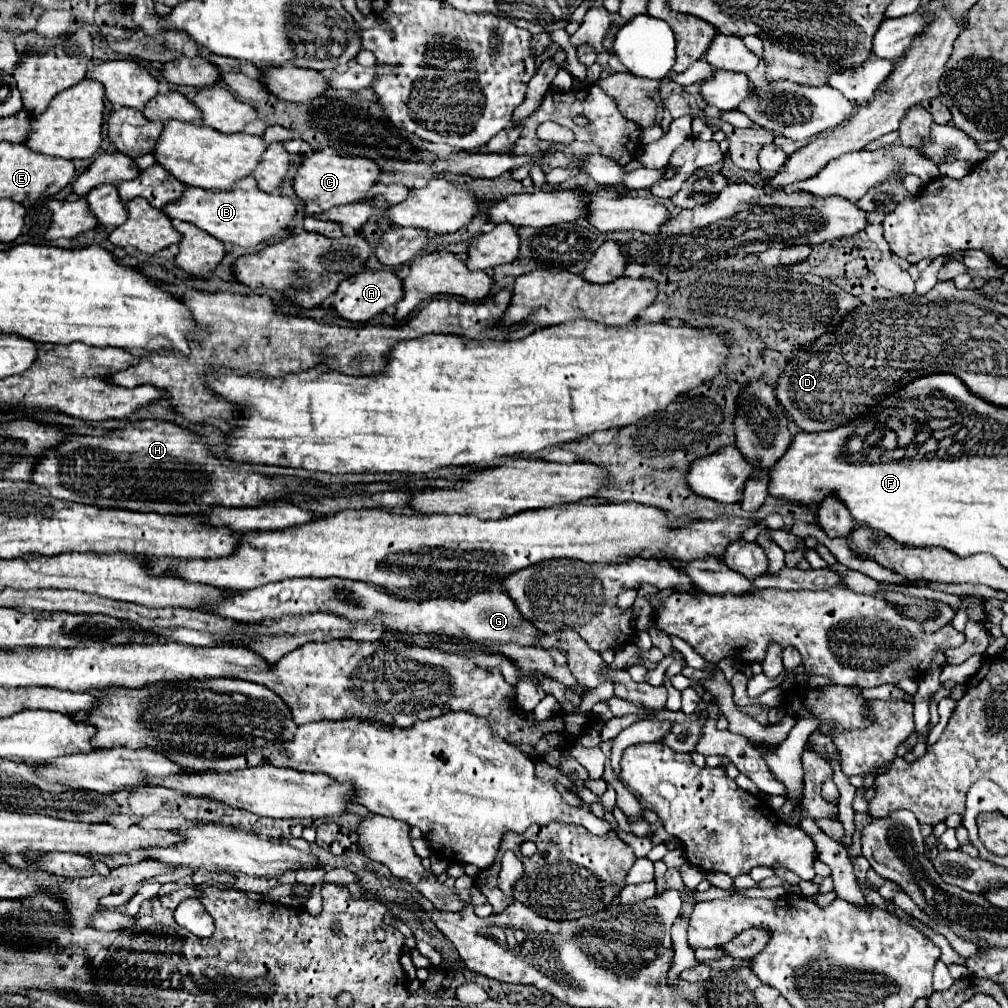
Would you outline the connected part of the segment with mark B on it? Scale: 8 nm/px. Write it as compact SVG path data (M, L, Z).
M253 176L243 178L227 192L215 192L205 188L187 188L185 194L165 206L165 214L173 220L185 220L201 230L207 230L211 236L215 236L221 242L229 242L243 248L255 248L257 244L279 236L279 232L289 228L289 222L297 214L297 206L293 198L279 196L279 194L267 194L263 192Z

